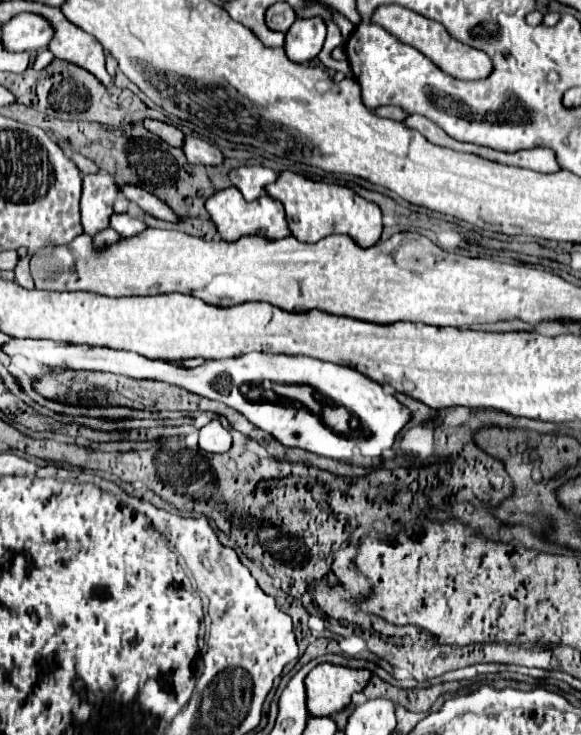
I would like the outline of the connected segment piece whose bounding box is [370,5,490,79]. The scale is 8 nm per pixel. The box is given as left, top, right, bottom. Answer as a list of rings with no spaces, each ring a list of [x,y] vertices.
[[[378,7],[372,17],[370,17],[372,23],[378,23],[382,25],[384,29],[388,29],[392,35],[396,35],[400,41],[416,47],[418,51],[422,51],[426,57],[430,57],[442,71],[446,71],[448,75],[452,77],[458,77],[458,79],[480,79],[480,77],[486,77],[490,75],[490,59],[484,57],[482,51],[472,51],[472,47],[468,45],[462,45],[458,41],[454,41],[446,31],[444,27],[440,27],[440,23],[432,21],[432,19],[426,19],[410,9],[404,9],[404,7]]]

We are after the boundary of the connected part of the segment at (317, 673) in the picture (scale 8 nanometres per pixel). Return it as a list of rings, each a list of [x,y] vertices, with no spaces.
[[[322,663],[306,675],[306,707],[310,717],[332,717],[350,705],[356,691],[362,691],[372,673],[368,669],[348,669]]]

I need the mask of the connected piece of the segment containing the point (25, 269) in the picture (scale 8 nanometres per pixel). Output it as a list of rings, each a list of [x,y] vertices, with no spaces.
[[[25,264],[25,266],[19,266],[16,268],[16,282],[26,288],[26,289],[34,289],[34,281],[30,276],[29,264]]]

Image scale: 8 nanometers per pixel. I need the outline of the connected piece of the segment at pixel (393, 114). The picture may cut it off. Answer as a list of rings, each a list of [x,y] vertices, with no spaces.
[[[380,107],[380,109],[376,111],[376,115],[388,117],[388,119],[394,119],[394,121],[402,121],[402,119],[408,117],[408,113],[402,111],[400,107]]]

